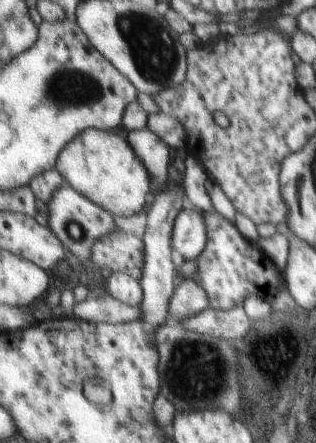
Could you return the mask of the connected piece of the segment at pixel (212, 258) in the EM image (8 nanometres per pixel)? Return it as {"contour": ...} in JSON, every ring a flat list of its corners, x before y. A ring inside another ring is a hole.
{"contour":[[218,210,202,211,208,242,198,257,198,270,192,279,208,295,208,308,234,311,250,297,270,298,286,292,282,271,262,253,255,243,240,234]]}

